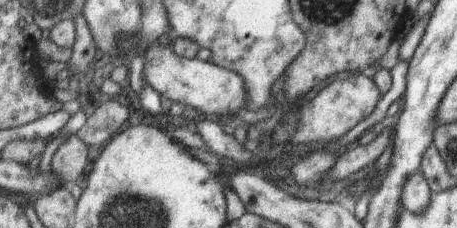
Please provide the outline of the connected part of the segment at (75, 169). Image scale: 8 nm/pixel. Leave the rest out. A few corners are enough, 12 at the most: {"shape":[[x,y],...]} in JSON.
{"shape":[[67,138],[55,151],[52,169],[69,188],[88,165],[88,145]]}

